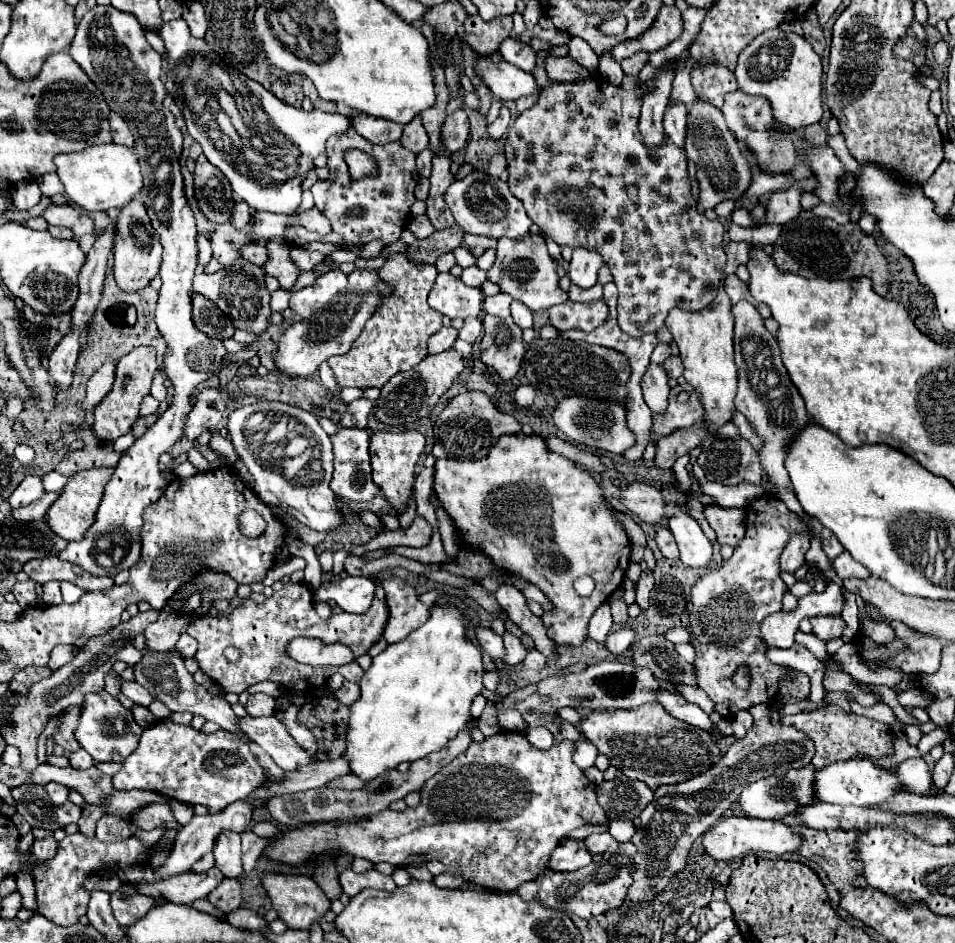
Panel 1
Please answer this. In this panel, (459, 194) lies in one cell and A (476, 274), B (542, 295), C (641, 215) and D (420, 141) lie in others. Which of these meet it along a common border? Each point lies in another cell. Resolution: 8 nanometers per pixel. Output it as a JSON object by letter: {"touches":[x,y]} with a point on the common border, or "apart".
{"A":"apart","B":{"touches":[513,237]},"C":{"touches":[520,201]},"D":"apart"}

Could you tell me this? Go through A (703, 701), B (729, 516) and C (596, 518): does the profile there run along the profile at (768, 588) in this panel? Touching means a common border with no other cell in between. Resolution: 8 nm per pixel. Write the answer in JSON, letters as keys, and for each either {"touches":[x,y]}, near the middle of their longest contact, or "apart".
{"A":{"touches":[707,695]},"B":{"touches":[745,528]},"C":"apart"}

